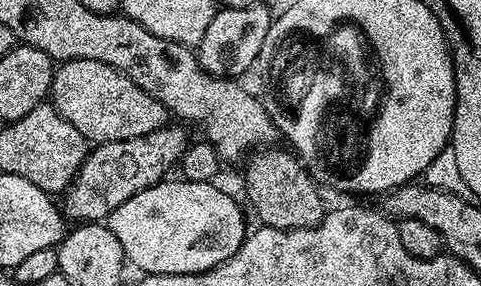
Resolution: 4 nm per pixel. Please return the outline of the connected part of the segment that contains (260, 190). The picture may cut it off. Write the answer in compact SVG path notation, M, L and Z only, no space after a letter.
M263 148L245 162L246 193L259 222L277 229L307 229L320 224L328 212L328 205L322 202L323 190L293 152L274 148Z

